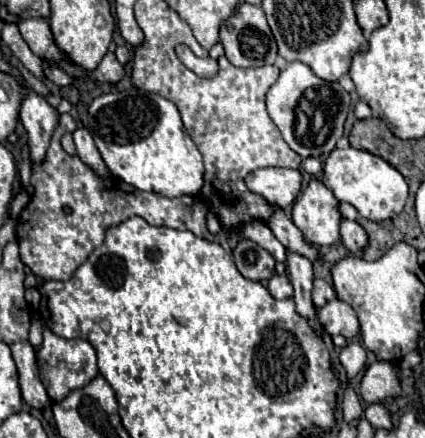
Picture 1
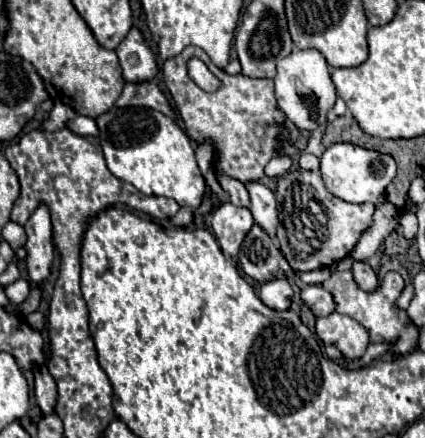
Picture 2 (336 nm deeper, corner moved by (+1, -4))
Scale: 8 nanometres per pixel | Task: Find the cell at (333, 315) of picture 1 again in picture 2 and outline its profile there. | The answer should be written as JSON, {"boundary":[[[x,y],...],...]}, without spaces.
{"boundary":[[[333,312],[325,318],[317,318],[317,336],[323,344],[335,344],[345,358],[361,358],[369,346],[367,330],[353,318]]]}

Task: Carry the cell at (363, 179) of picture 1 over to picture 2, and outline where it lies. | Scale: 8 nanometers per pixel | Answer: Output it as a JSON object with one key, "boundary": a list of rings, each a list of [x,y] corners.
{"boundary":[[[343,142],[343,144],[333,144],[323,152],[321,174],[327,190],[345,202],[381,204],[385,200],[385,188],[395,178],[395,160],[387,154]]]}

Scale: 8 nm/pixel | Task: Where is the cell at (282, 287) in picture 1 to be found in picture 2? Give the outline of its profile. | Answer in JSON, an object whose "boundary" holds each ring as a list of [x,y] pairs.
{"boundary":[[[273,278],[261,286],[259,298],[273,310],[287,310],[291,304],[293,290],[285,278]]]}

